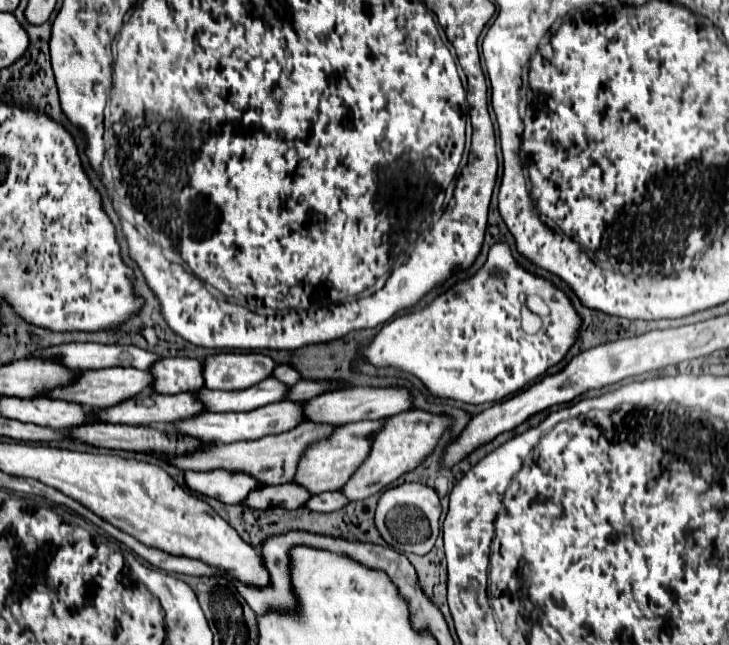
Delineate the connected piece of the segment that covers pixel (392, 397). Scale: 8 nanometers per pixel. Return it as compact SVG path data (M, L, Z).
M348 388L348 390L332 390L326 394L318 394L304 402L304 422L316 424L332 424L344 426L360 420L382 420L390 414L398 414L410 410L410 394L404 388Z

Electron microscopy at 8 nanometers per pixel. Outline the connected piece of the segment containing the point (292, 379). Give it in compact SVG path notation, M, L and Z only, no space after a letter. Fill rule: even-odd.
M276 366L272 372L272 378L276 378L278 382L286 384L286 386L294 386L300 378L296 378L296 370L292 370L290 366Z

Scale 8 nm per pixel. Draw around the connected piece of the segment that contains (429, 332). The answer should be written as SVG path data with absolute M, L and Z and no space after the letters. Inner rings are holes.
M496 242L488 252L484 268L480 268L470 278L458 280L422 310L396 316L384 324L384 328L370 340L368 346L358 346L358 356L370 362L374 368L396 368L414 374L434 398L450 398L464 404L486 404L500 402L506 396L520 392L524 386L538 382L552 366L562 362L566 352L578 342L580 326L582 318L566 292L554 286L550 280L524 270L514 260L510 246L506 242ZM528 294L538 294L550 306L548 320L544 320L542 330L534 336L522 332L520 328L520 308Z

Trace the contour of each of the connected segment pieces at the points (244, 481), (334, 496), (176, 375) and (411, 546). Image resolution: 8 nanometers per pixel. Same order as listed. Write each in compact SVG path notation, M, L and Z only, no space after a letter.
M212 470L204 474L184 472L184 482L194 494L210 496L224 504L240 504L250 490L260 488L254 478L248 478L246 474L228 474L226 470Z
M324 492L324 494L312 496L304 506L312 512L336 512L346 504L348 500L340 492Z
M160 358L148 370L152 374L152 392L156 394L180 394L198 390L202 386L200 360L192 358Z
M402 484L396 488L388 488L380 496L374 514L374 524L384 542L402 554L406 552L428 554L438 538L438 520L440 520L438 494L424 484Z

